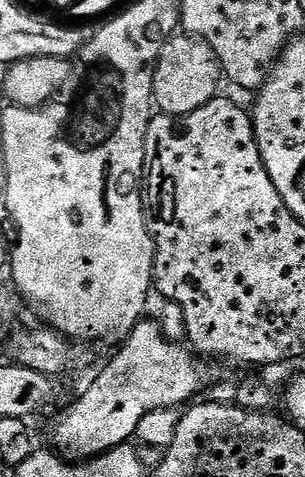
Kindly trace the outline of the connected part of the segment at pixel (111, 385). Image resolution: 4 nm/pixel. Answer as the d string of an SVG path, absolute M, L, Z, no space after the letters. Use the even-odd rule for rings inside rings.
M140 321L133 328L122 340L123 348L100 369L99 376L84 389L83 396L60 413L51 439L55 442L54 450L62 458L86 461L103 455L110 447L128 442L146 414L163 408L182 408L196 398L194 395L203 386L206 388L212 382L206 362L196 358L182 342L164 337L155 321L147 322Z

